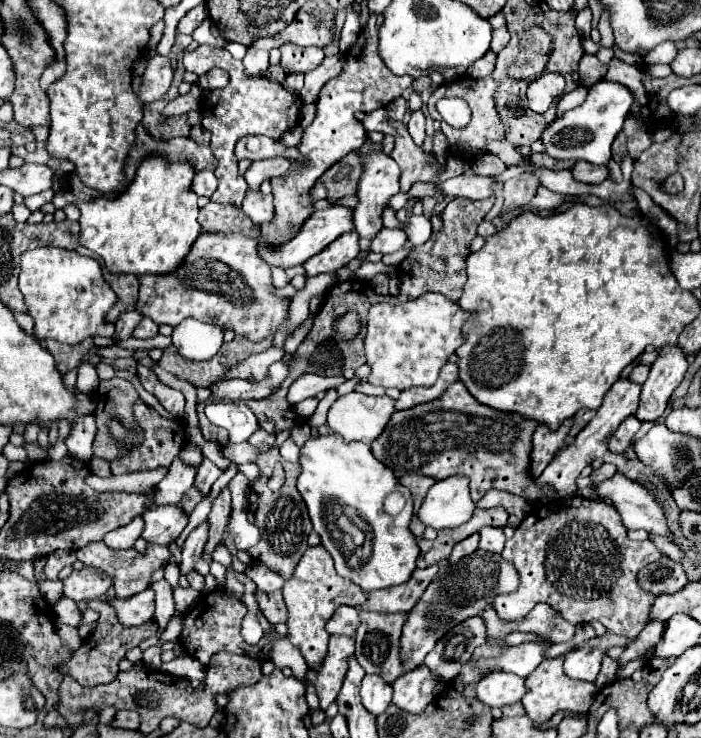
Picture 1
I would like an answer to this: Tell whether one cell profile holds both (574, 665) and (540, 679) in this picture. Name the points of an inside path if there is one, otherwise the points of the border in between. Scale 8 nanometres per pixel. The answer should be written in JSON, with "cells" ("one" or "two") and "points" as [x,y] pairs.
{"cells":"two","points":[[565,655],[564,671],[566,672],[566,675],[569,675],[571,678],[577,680],[594,682]]}

